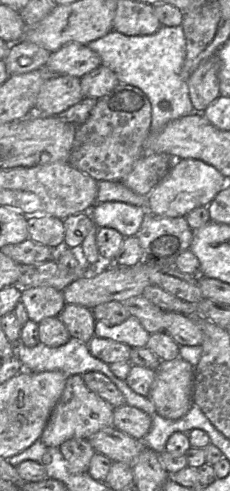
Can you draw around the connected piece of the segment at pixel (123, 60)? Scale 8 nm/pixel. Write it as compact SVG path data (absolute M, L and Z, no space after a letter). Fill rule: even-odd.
M162 26L156 33L142 36L127 36L110 31L87 46L100 56L103 66L116 74L120 84L135 86L147 96L152 107L150 134L160 131L175 119L196 112L189 97L190 76L184 68L186 40L182 26ZM162 101L169 102L168 109L160 107Z

